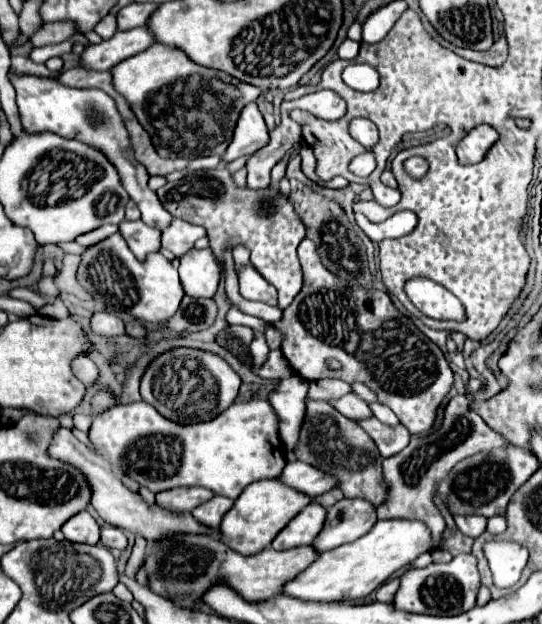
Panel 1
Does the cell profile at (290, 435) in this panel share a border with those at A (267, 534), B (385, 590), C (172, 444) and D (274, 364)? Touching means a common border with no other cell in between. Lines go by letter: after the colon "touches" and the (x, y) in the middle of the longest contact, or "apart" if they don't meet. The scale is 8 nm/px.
A: apart
B: apart
C: touches (277, 423)
D: touches (286, 377)

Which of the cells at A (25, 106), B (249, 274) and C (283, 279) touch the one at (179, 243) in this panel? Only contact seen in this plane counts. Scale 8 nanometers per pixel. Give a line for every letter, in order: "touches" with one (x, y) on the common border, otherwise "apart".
A: touches (169, 225)
B: apart
C: touches (192, 223)

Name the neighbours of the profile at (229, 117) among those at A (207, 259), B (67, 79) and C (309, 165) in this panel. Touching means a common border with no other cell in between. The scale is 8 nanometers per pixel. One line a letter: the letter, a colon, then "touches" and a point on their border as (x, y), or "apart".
A: apart
B: touches (112, 83)
C: apart

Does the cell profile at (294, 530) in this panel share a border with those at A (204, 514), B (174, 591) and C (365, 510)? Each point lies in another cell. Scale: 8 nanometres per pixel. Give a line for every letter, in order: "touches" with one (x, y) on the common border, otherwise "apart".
A: apart
B: touches (290, 547)
C: touches (321, 528)

